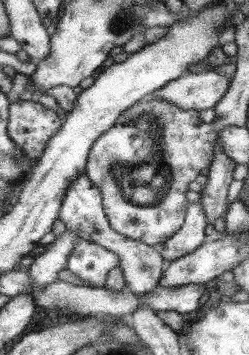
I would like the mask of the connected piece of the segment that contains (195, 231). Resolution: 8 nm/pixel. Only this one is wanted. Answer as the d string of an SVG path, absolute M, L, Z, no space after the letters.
M199 192L194 198L194 202L188 205L188 217L186 223L179 232L172 235L172 239L158 247L159 252L164 256L168 263L193 253L203 242L207 241L205 235L206 222L205 212L200 202Z

